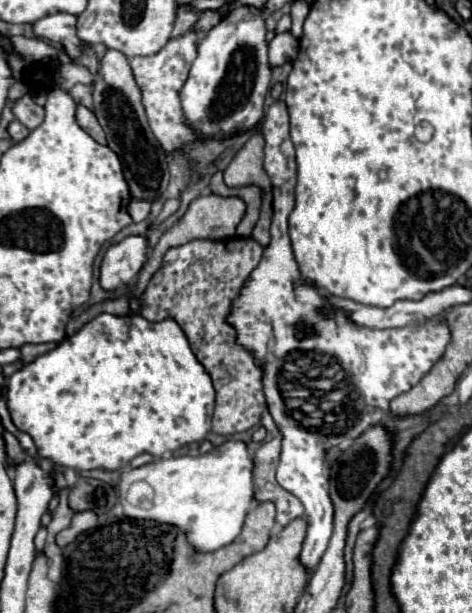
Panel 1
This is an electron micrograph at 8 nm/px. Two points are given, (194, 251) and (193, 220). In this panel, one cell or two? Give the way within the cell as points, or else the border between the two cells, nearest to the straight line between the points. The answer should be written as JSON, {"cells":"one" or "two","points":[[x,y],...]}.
{"cells":"two","points":[[140,298],[154,273],[157,273],[158,269],[162,266],[164,257],[170,249],[186,245],[194,240],[223,241],[236,237]]}

